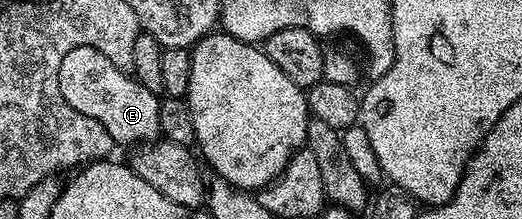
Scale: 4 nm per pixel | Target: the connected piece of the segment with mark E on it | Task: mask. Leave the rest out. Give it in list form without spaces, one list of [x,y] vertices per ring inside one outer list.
[[[82,46],[65,55],[59,69],[59,87],[61,96],[65,96],[65,104],[100,122],[116,144],[150,144],[160,137],[160,95],[145,88],[145,84],[137,81],[128,71],[116,68],[113,60],[97,48]]]

